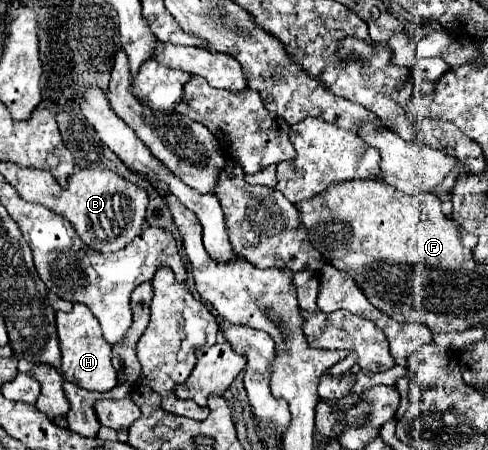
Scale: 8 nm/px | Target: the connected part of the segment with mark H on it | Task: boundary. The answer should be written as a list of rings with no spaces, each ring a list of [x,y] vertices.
[[[75,304],[71,312],[57,312],[57,336],[63,352],[63,376],[69,382],[95,392],[109,392],[117,386],[117,372],[111,366],[111,346],[101,334],[99,320],[85,304]]]

